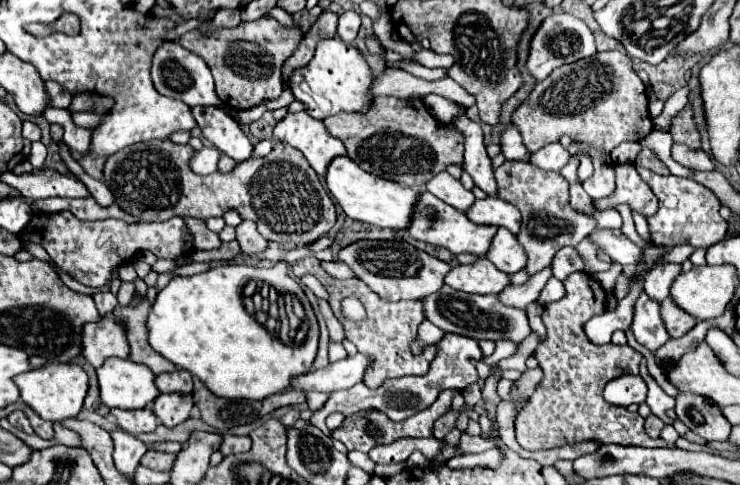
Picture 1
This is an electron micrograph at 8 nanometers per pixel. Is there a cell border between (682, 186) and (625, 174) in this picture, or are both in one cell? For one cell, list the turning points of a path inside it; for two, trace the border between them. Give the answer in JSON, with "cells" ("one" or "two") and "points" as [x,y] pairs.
{"cells":"two","points":[[633,164],[638,175],[650,185],[659,201],[658,212],[647,218]]}

